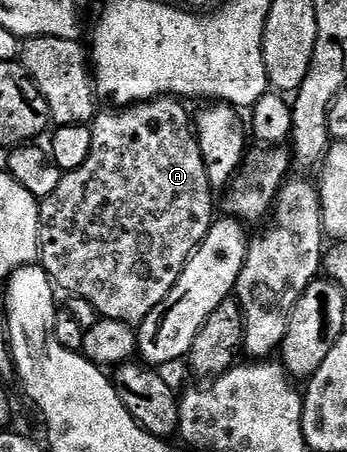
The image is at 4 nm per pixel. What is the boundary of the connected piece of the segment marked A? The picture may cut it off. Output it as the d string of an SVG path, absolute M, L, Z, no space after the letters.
M157 97L153 101L139 101L136 105L117 107L112 111L102 112L93 118L91 132L93 138L89 144L89 154L78 169L70 169L62 176L59 187L51 191L51 195L40 202L39 211L39 251L37 252L39 264L45 274L53 280L58 290L66 289L73 297L82 297L95 307L98 318L119 319L123 323L137 327L159 303L163 303L165 296L175 287L183 267L191 259L193 252L201 246L201 241L213 226L214 189L209 186L207 167L201 154L201 148L195 136L194 126L191 124L191 113L184 109L182 102L176 97Z

